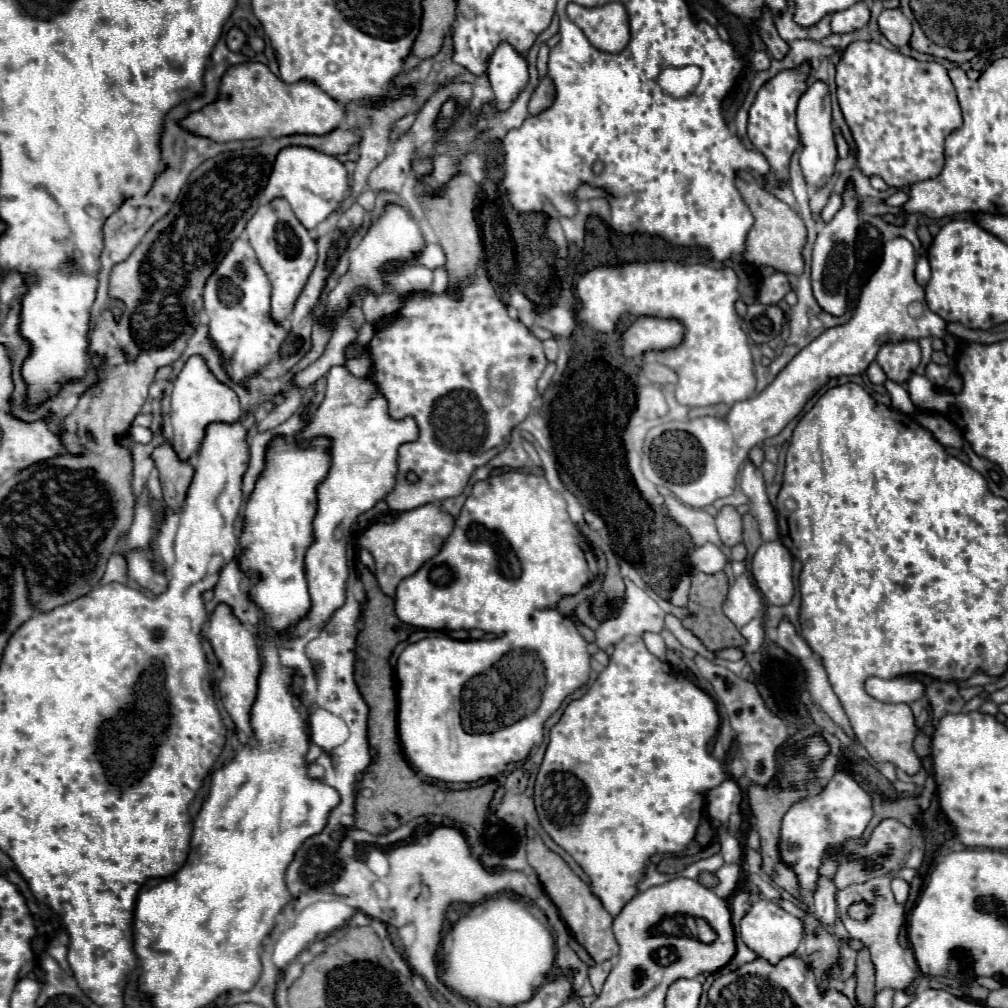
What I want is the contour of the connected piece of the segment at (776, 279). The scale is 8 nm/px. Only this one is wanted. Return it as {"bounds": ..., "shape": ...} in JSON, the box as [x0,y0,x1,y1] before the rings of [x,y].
{"bounds":[758,272,790,304],"shape":[[[774,272],[766,276],[760,284],[758,302],[762,304],[778,304],[790,292],[790,282],[784,272]]]}

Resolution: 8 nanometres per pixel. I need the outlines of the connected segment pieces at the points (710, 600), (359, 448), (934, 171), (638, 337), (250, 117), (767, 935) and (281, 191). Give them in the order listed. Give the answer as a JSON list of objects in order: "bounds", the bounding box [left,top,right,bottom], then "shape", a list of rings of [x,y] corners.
[{"bounds":[682,572,746,652],"shape":[[[702,572],[692,574],[692,588],[690,588],[690,598],[688,598],[688,610],[690,616],[682,620],[686,628],[690,628],[696,636],[702,638],[704,646],[712,652],[724,650],[724,648],[742,648],[746,644],[746,638],[740,634],[740,630],[734,626],[732,620],[728,620],[722,612],[722,602],[728,594],[728,576],[726,572],[718,572],[714,576],[706,576]]]},{"bounds":[284,366,418,640],"shape":[[[332,366],[330,372],[328,372],[326,398],[322,400],[322,404],[314,412],[314,418],[310,418],[310,422],[302,430],[296,432],[294,440],[300,440],[300,444],[304,444],[304,440],[314,440],[316,436],[324,436],[324,438],[330,440],[330,458],[332,458],[332,462],[330,462],[328,476],[316,488],[318,510],[316,510],[314,524],[312,524],[314,526],[314,542],[308,546],[306,560],[304,560],[312,606],[308,610],[308,616],[304,616],[304,620],[300,620],[300,624],[294,624],[292,628],[288,628],[288,632],[284,632],[286,640],[302,638],[312,628],[316,628],[316,630],[324,628],[324,624],[334,614],[334,610],[338,610],[344,604],[346,578],[348,578],[346,544],[348,544],[348,538],[350,538],[350,526],[362,512],[370,510],[372,506],[376,506],[376,502],[380,502],[386,494],[392,492],[394,482],[396,482],[394,476],[396,476],[398,446],[404,444],[404,442],[416,440],[418,438],[418,426],[416,426],[416,422],[412,418],[406,418],[406,420],[400,420],[400,422],[392,420],[388,416],[386,400],[376,394],[376,388],[374,388],[370,378],[354,378],[354,376],[348,374],[348,370],[344,366]]]},{"bounds":[836,40,962,188],"shape":[[[858,40],[854,44],[850,44],[844,54],[842,54],[842,60],[840,64],[836,66],[836,84],[838,84],[838,104],[840,104],[840,110],[844,114],[844,120],[852,132],[852,138],[856,142],[856,164],[860,168],[860,172],[864,172],[864,176],[880,176],[888,186],[894,186],[894,188],[904,188],[904,186],[912,186],[916,182],[922,182],[922,180],[928,180],[928,178],[936,178],[942,168],[944,168],[944,140],[946,136],[960,128],[962,124],[962,114],[960,114],[960,106],[958,106],[958,100],[956,100],[956,92],[954,92],[954,86],[952,86],[952,80],[948,76],[948,70],[936,62],[918,62],[914,58],[908,58],[908,56],[902,56],[900,52],[896,50],[888,50],[884,48],[882,44],[878,42],[864,42],[864,40]]]},{"bounds":[624,320,682,358],"shape":[[[676,320],[666,322],[634,322],[624,334],[624,358],[640,358],[648,350],[666,350],[674,348],[682,340],[682,330],[678,330]]]},{"bounds":[180,62,344,142],"shape":[[[248,62],[230,66],[218,88],[218,98],[206,104],[198,112],[190,112],[180,120],[180,126],[194,136],[210,138],[214,142],[254,140],[266,136],[290,136],[290,134],[326,134],[334,130],[344,118],[344,106],[322,92],[312,82],[286,84],[270,72],[262,62]]]},{"bounds":[740,898,804,964],"shape":[[[762,898],[762,900],[756,900],[752,904],[752,908],[746,912],[746,916],[742,918],[740,934],[742,934],[742,940],[748,948],[752,948],[758,956],[766,958],[768,962],[776,964],[784,956],[794,954],[798,942],[804,938],[804,926],[796,916],[782,910],[776,902],[770,902],[770,900]]]},{"bounds":[262,146,348,230],"shape":[[[288,146],[278,152],[262,198],[264,202],[270,202],[278,196],[286,198],[298,220],[308,230],[312,230],[316,228],[318,222],[326,220],[336,210],[346,192],[348,192],[348,174],[344,164],[336,156],[328,156],[308,146]]]}]

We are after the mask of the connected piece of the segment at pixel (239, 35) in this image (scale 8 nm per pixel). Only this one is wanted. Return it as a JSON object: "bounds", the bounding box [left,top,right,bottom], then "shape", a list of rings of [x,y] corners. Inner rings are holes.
{"bounds":[226,26,246,52],"shape":[[[234,26],[234,28],[230,28],[230,32],[226,36],[226,44],[232,52],[240,52],[240,48],[246,44],[246,34],[238,26]]]}

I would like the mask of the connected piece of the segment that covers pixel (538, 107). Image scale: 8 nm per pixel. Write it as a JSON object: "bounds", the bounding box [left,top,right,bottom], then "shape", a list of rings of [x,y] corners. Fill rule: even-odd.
{"bounds":[528,76,556,116],"shape":[[[544,76],[544,78],[540,80],[540,84],[536,86],[536,90],[532,92],[532,96],[530,96],[528,112],[530,112],[532,116],[534,116],[534,114],[540,114],[544,108],[548,108],[548,106],[554,102],[554,94],[556,94],[554,82],[552,82],[548,76]]]}

